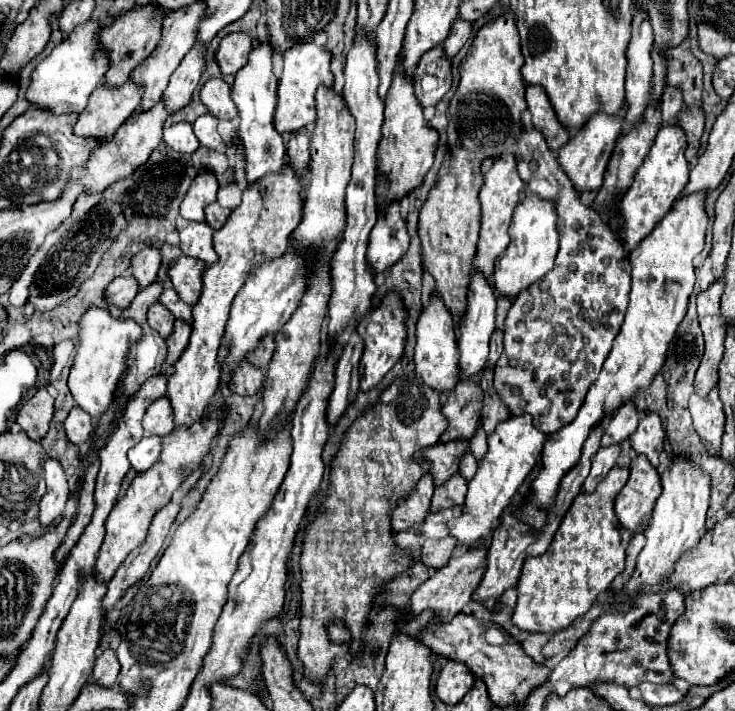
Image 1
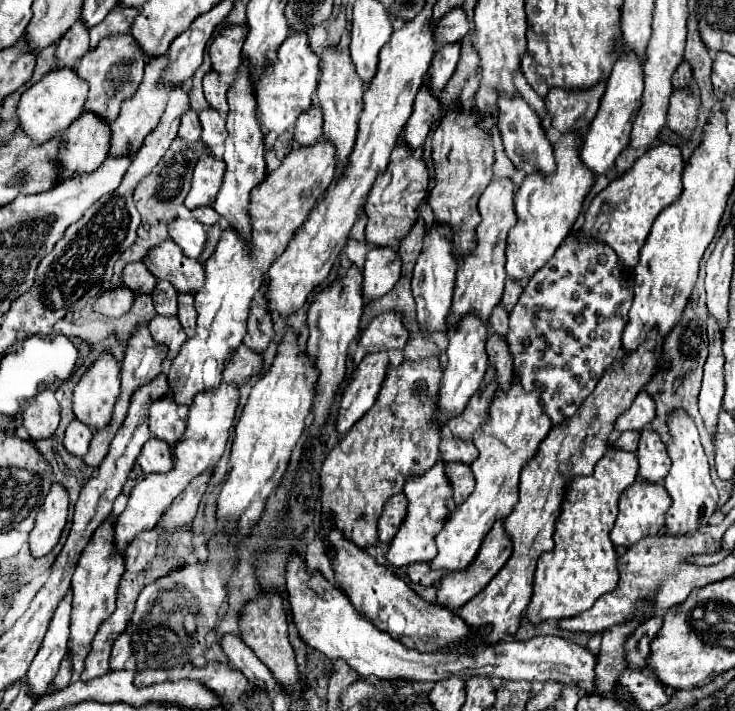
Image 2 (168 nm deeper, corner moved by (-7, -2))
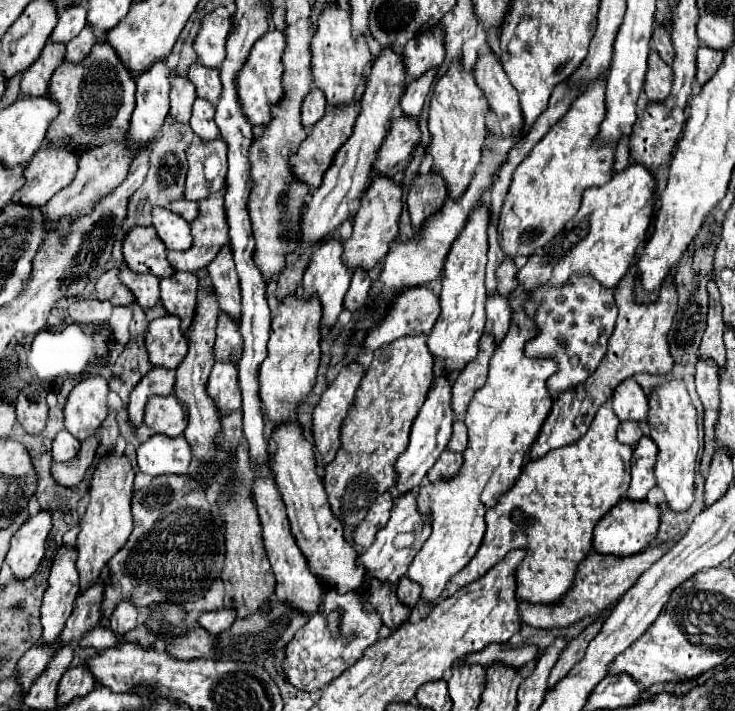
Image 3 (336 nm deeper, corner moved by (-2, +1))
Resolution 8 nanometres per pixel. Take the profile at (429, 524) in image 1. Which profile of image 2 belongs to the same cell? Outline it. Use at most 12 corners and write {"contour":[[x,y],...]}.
{"contour":[[437,462],[409,478],[407,518],[385,552],[405,568],[437,554],[433,534],[453,508]]}

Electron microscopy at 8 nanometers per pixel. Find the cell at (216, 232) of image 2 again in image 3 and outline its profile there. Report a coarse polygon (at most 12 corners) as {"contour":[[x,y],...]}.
{"contour":[[224,191],[202,199],[188,251],[168,251],[176,271],[206,269],[228,243]]}

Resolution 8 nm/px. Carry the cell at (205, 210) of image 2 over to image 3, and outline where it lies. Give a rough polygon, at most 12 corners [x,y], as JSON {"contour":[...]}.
{"contour":[[186,199],[172,201],[170,211],[192,223],[198,217],[198,203]]}

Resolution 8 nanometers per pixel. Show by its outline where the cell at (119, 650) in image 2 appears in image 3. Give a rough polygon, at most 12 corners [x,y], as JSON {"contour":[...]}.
{"contour":[[122,601],[110,617],[110,629],[126,635],[138,625],[138,611]]}

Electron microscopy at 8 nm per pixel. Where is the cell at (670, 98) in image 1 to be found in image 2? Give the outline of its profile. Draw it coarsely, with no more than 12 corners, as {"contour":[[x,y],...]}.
{"contour":[[685,60],[677,66],[671,82],[683,88],[691,82],[691,66]]}

